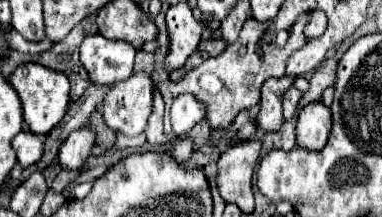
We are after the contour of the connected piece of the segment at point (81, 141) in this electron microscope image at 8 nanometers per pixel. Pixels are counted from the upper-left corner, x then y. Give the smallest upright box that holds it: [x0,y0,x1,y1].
[59,125,95,171]

